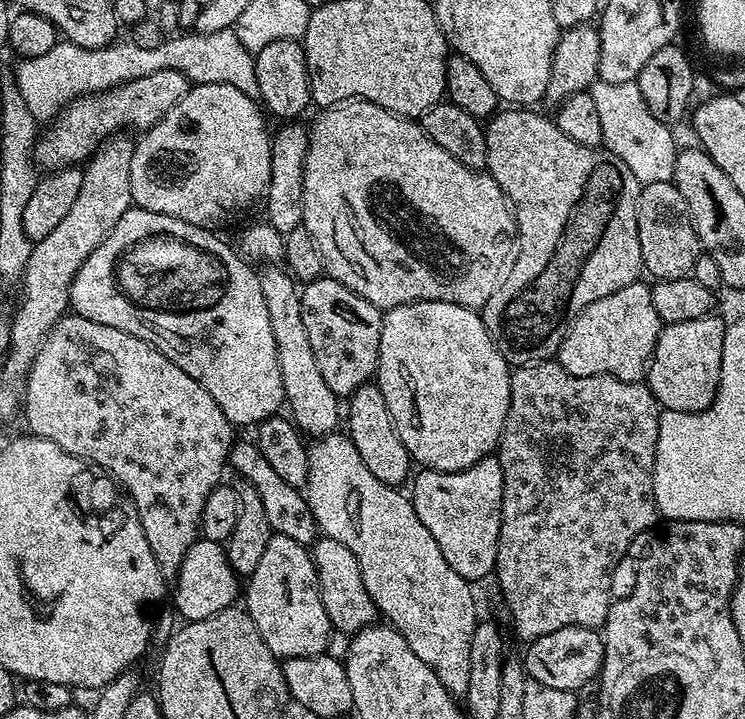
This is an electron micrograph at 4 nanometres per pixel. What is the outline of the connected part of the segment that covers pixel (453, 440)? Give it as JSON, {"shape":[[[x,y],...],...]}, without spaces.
{"shape":[[[416,300],[412,304],[403,304],[397,308],[389,308],[383,313],[384,325],[380,331],[380,357],[376,363],[374,383],[382,390],[382,398],[386,398],[386,406],[390,410],[390,418],[398,430],[398,438],[402,438],[402,446],[406,446],[408,455],[421,469],[433,468],[439,472],[461,472],[474,466],[482,458],[493,455],[500,443],[500,435],[506,422],[506,414],[510,410],[510,382],[513,369],[506,357],[500,353],[486,330],[484,317],[479,311],[463,308],[454,302],[441,300]]]}

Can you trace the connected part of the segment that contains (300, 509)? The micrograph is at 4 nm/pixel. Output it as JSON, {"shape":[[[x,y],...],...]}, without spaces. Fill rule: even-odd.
{"shape":[[[248,439],[242,441],[241,444],[240,441],[233,443],[228,455],[228,462],[231,471],[236,471],[235,475],[239,479],[250,482],[254,486],[254,490],[258,490],[258,498],[262,498],[262,506],[266,509],[266,518],[275,535],[294,538],[294,542],[305,546],[311,545],[317,539],[316,520],[312,516],[303,491],[290,486],[290,482],[286,482],[272,469],[270,462],[266,462],[266,458],[262,458],[255,442]]]}

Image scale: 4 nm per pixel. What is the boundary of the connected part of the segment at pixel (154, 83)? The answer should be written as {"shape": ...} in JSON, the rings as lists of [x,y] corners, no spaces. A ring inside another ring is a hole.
{"shape":[[[163,68],[154,70],[154,74],[146,74],[142,78],[134,78],[125,84],[107,88],[104,92],[91,92],[88,96],[79,96],[77,100],[71,100],[67,106],[60,109],[51,123],[45,127],[49,128],[45,132],[43,129],[39,133],[34,159],[37,165],[44,170],[83,165],[105,140],[123,133],[125,130],[132,130],[128,128],[147,130],[154,127],[188,93],[189,87],[190,81],[186,78],[186,74],[182,74],[178,70]]]}

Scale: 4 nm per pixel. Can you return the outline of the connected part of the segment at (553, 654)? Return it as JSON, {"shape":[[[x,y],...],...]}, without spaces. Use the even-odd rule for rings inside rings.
{"shape":[[[566,626],[531,641],[528,653],[522,656],[524,671],[529,680],[536,680],[544,686],[554,686],[554,690],[579,693],[588,683],[595,681],[604,664],[604,638],[595,628]]]}

